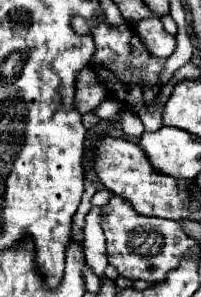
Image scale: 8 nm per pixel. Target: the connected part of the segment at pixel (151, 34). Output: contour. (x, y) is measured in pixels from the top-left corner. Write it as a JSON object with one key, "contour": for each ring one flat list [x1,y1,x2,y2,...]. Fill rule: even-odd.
{"contour":[[149,16,141,22,135,24,135,32,139,38,143,38,143,44,149,46,149,50,159,56,159,58,169,58,175,52,175,36,171,36,165,28,163,22,155,16]]}

